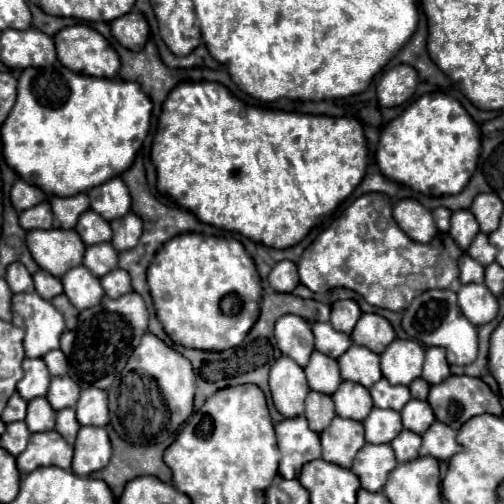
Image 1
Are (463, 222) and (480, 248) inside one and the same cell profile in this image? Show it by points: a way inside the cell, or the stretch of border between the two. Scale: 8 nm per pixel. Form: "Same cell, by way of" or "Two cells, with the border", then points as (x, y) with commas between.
Two cells, with the border (465, 251), (470, 247), (470, 244), (473, 242), (473, 239), (481, 231)

